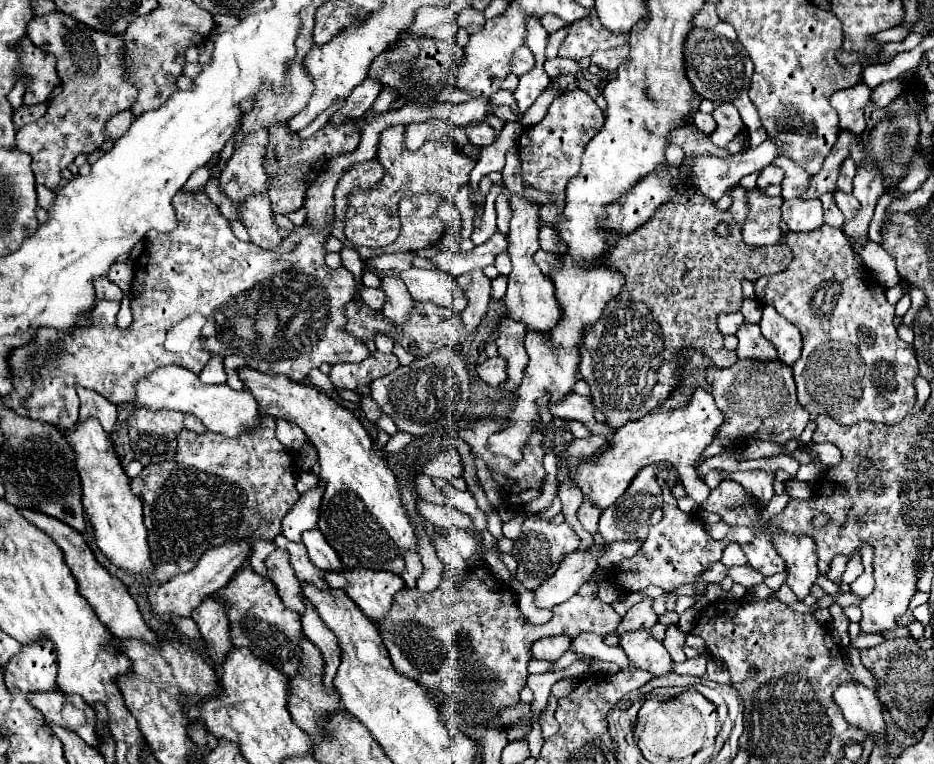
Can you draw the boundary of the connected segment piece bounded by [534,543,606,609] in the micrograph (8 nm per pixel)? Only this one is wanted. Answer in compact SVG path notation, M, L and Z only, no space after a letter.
M592 543L584 551L576 549L568 553L562 559L556 573L536 589L536 599L534 599L536 607L552 609L554 605L564 603L572 595L576 595L580 585L584 585L594 575L594 571L598 569L598 559L604 553L606 545L596 545L596 543Z

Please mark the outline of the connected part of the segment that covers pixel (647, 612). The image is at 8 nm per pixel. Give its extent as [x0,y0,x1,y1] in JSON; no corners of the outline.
[616,597,658,633]

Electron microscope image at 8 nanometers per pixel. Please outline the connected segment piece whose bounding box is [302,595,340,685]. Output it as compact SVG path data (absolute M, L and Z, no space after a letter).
M302 595L302 601L306 605L306 611L302 615L302 631L320 649L320 653L322 653L322 657L326 661L324 683L332 685L332 679L334 679L336 669L340 665L340 645L336 641L336 635L320 621L320 615L312 607L312 603L306 601L304 595Z

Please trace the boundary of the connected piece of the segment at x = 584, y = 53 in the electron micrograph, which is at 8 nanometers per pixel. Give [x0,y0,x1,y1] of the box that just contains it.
[558,9,628,59]

